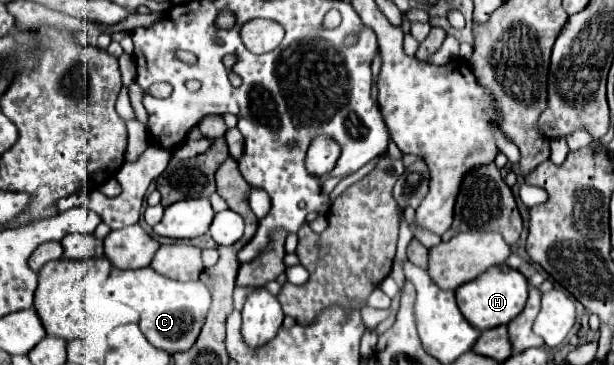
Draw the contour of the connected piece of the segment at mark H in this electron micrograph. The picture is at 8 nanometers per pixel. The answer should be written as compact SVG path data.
M497 264L485 270L475 280L459 286L455 290L455 296L457 296L457 304L465 320L473 328L483 332L483 330L489 330L501 324L509 324L515 316L523 312L525 302L527 302L527 278L519 270L509 268L507 264Z

